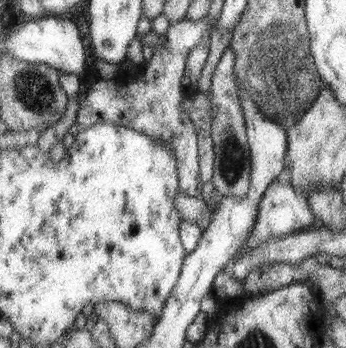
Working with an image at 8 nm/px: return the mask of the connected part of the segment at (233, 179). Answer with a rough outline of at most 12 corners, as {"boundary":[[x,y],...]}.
{"boundary":[[235,50],[211,79],[214,173],[223,197],[250,190],[252,160]]}

